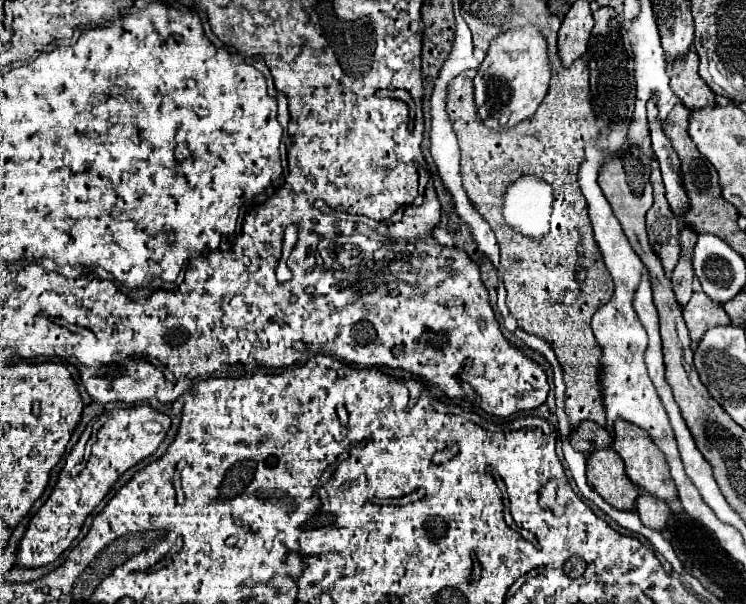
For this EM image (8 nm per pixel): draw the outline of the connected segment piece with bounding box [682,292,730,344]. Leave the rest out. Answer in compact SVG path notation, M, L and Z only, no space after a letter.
M694 292L690 302L682 308L684 312L684 322L690 330L690 338L694 344L702 340L702 334L714 326L728 326L730 318L724 312L722 306L706 298L702 292Z

